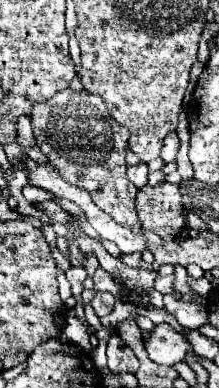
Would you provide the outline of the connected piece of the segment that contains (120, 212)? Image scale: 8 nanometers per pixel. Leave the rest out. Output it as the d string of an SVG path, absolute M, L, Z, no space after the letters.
M64 89L50 101L34 105L30 121L38 147L48 161L60 169L62 179L70 185L86 189L104 213L134 233L140 233L142 227L134 209L138 189L126 177L126 149L130 131L110 117L104 101L88 91L76 93L72 89Z

